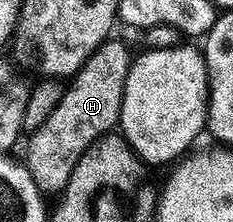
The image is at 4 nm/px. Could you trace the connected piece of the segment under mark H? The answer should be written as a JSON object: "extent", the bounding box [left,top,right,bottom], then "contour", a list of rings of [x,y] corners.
{"extent":[26,38,134,192],"contour":[[[116,38],[105,39],[104,44],[79,67],[65,86],[62,101],[58,101],[54,113],[42,121],[37,131],[27,136],[26,166],[41,192],[63,192],[70,181],[70,173],[74,173],[74,165],[78,165],[78,157],[119,124],[126,77],[132,68],[134,51]]]}

